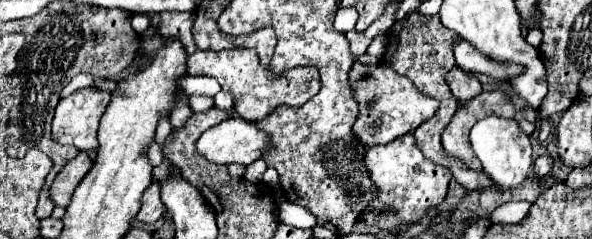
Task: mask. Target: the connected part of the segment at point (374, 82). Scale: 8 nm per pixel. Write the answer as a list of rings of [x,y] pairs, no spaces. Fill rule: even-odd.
[[[355,60],[349,80],[353,86],[353,96],[361,104],[361,114],[357,122],[353,124],[357,138],[365,142],[365,146],[375,146],[375,144],[389,144],[399,136],[405,136],[413,132],[417,126],[427,122],[429,118],[435,116],[439,110],[439,102],[435,98],[429,98],[417,90],[417,86],[407,80],[405,76],[399,76],[395,70],[391,70],[385,64],[373,64],[373,66],[363,66],[361,62]],[[369,98],[377,98],[373,106],[365,106]]]

